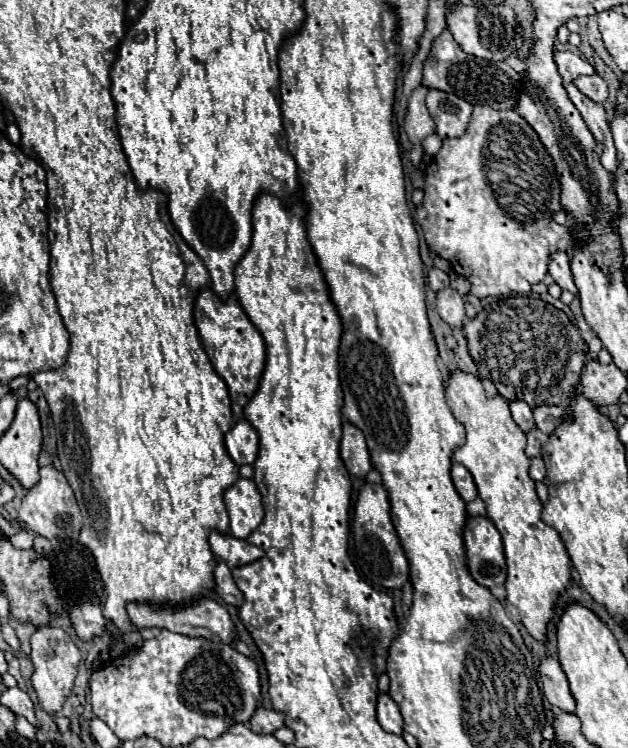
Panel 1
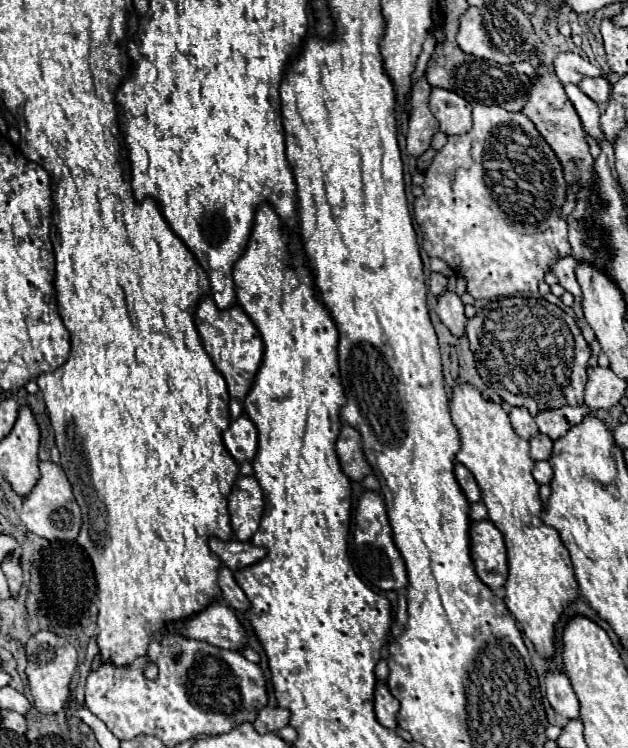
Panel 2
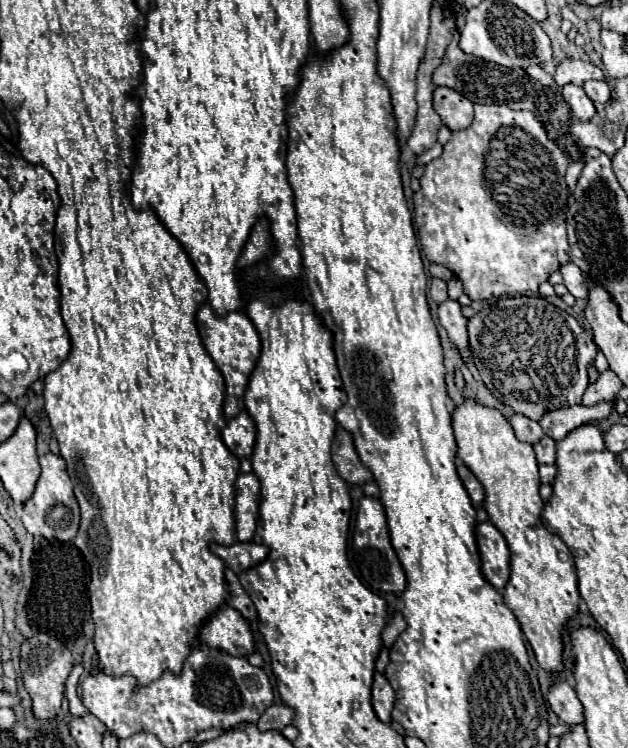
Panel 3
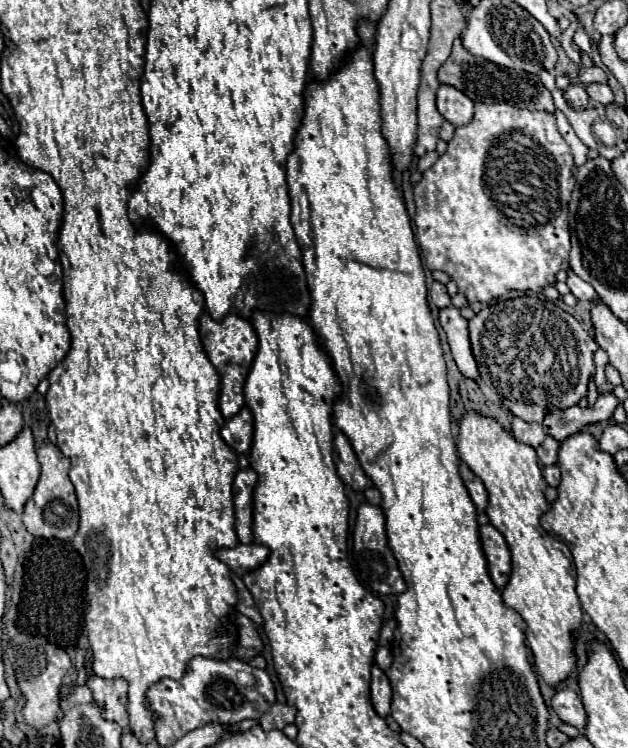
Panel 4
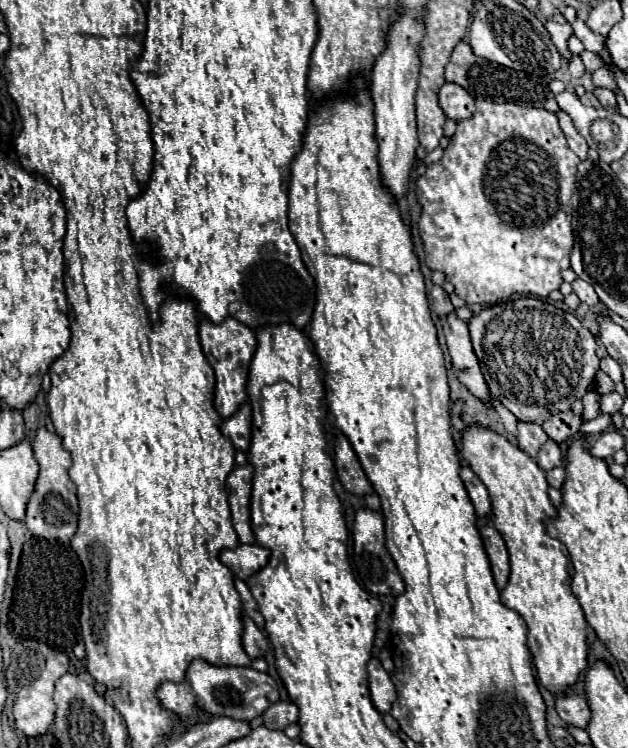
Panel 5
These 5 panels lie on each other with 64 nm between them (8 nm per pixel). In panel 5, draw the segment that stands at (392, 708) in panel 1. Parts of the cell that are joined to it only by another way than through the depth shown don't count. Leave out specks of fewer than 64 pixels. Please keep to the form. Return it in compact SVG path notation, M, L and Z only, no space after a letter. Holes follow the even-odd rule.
M372 658L368 662L368 680L370 680L370 696L380 714L390 712L392 702L396 700L394 684L390 682L388 672L382 668L378 658Z

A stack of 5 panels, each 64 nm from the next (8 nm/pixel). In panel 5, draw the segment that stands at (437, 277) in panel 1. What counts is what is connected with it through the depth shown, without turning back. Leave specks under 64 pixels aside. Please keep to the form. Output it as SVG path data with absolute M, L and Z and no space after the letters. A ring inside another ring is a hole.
M434 286L432 292L430 292L430 298L432 298L432 304L434 304L438 316L444 316L444 314L448 314L448 312L454 310L454 306L452 306L452 302L450 302L450 298L444 292L442 286Z

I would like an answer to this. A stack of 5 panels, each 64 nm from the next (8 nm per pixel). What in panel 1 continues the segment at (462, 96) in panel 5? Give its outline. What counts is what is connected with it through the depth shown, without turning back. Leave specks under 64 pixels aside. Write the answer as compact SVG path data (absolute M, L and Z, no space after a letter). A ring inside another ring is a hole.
M430 90L426 96L426 106L436 124L436 134L442 140L460 136L472 114L472 104L442 90Z

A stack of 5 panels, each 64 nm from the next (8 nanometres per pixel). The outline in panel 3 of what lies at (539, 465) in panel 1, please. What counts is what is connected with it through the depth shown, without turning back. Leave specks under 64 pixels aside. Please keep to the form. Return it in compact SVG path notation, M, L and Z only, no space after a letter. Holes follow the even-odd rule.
M540 464L538 466L538 474L540 474L540 482L542 484L552 484L554 476L556 476L556 468L552 464Z

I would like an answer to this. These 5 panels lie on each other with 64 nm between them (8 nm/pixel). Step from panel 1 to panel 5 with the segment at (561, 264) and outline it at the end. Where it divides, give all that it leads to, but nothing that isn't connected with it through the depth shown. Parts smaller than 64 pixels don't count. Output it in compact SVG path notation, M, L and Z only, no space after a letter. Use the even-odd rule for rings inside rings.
M576 278L576 280L572 282L572 288L574 288L574 294L580 298L580 302L586 302L588 306L596 306L596 304L598 304L598 296L596 296L594 288L592 288L588 282Z

